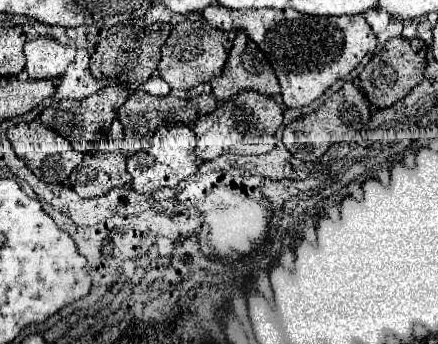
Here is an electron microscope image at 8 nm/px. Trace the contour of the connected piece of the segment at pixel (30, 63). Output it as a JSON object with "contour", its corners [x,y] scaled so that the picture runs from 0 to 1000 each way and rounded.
{"contour":[[[89,108],[57,131],[57,166],[66,230],[135,230],[171,172],[171,142],[135,131],[121,108]]]}

